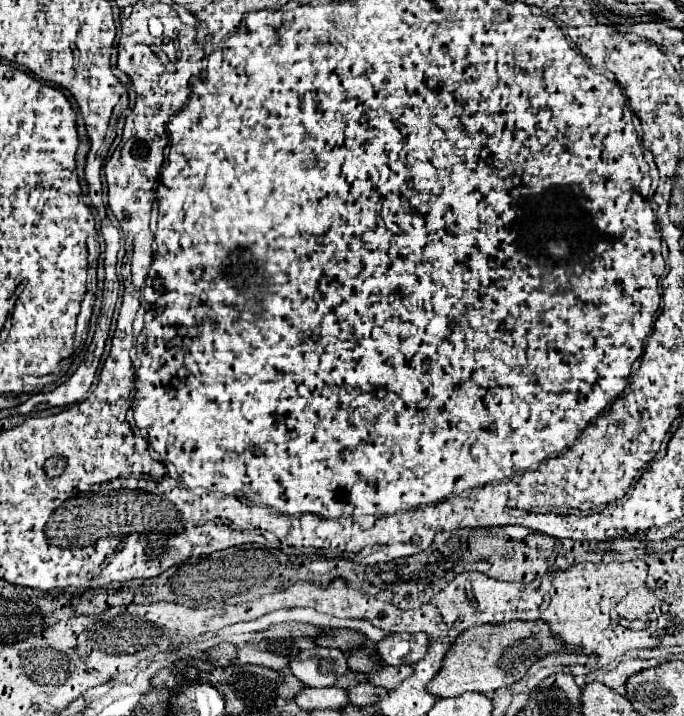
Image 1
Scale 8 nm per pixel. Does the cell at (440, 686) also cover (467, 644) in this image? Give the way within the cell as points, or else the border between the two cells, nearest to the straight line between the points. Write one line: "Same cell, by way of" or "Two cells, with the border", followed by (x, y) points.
Same cell, by way of (457, 665)

